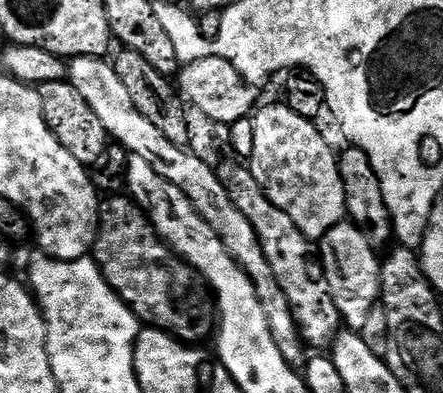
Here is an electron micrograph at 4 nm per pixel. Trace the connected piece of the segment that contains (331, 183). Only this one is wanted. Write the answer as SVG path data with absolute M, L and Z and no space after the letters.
M277 101L273 107L262 107L252 119L252 173L266 197L282 209L290 221L294 221L297 229L308 239L319 241L330 229L345 222L348 213L337 152L332 152L331 145L324 140L323 133L316 128L317 124L313 120L298 117L298 113L294 113L294 109L283 102Z

